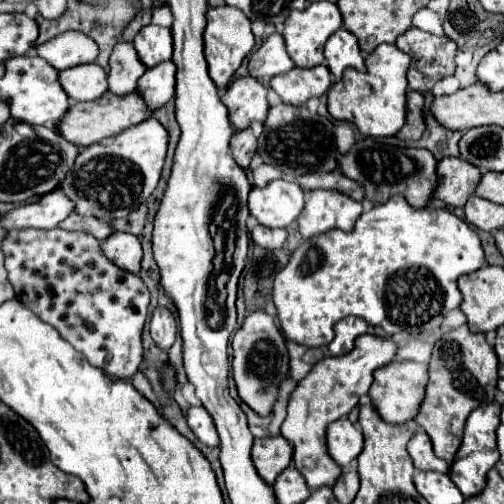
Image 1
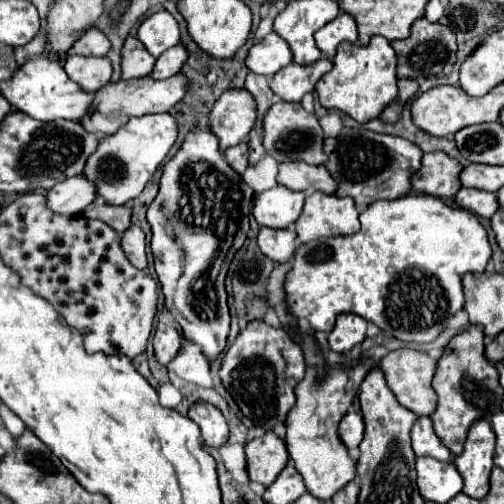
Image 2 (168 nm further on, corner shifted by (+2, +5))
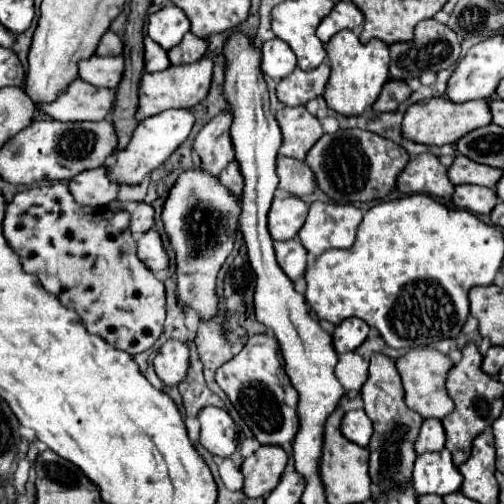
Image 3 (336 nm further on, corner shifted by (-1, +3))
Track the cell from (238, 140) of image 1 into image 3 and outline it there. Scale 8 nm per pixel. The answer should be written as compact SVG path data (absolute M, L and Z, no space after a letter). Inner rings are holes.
M233 160L221 174L219 174L219 180L231 188L231 192L235 192L237 196L243 192L243 176L241 176L241 170L239 170L239 164L237 160Z

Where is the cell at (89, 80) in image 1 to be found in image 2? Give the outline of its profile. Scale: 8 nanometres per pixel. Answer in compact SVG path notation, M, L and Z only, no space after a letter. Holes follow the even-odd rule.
M70 56L64 64L64 70L76 84L84 86L84 90L92 94L106 86L112 76L112 64L106 56L104 58Z

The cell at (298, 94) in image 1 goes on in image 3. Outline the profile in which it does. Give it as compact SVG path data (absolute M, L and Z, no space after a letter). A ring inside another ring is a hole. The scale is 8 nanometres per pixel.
M321 64L319 68L309 70L309 72L295 68L289 76L285 76L277 84L279 102L283 102L285 106L299 106L321 96L325 82L329 78L329 72L331 68L327 64Z

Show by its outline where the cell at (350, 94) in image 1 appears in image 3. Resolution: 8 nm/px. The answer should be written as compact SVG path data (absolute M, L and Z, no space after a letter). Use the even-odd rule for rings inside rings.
M341 32L339 36L335 36L335 40L331 40L331 44L327 44L327 54L331 58L331 76L323 92L327 106L345 116L361 116L375 104L383 90L383 84L389 80L389 46L377 38L369 40L367 44L361 44L355 32Z

